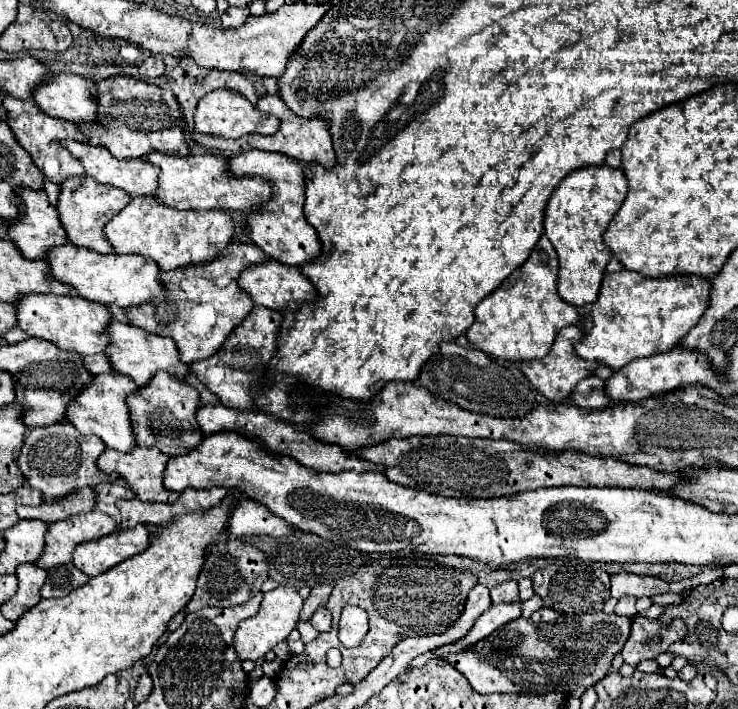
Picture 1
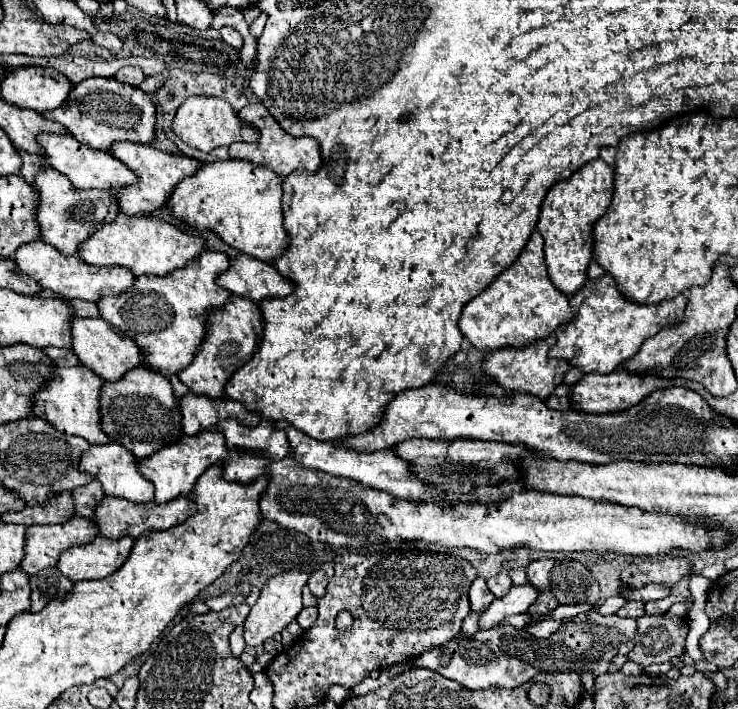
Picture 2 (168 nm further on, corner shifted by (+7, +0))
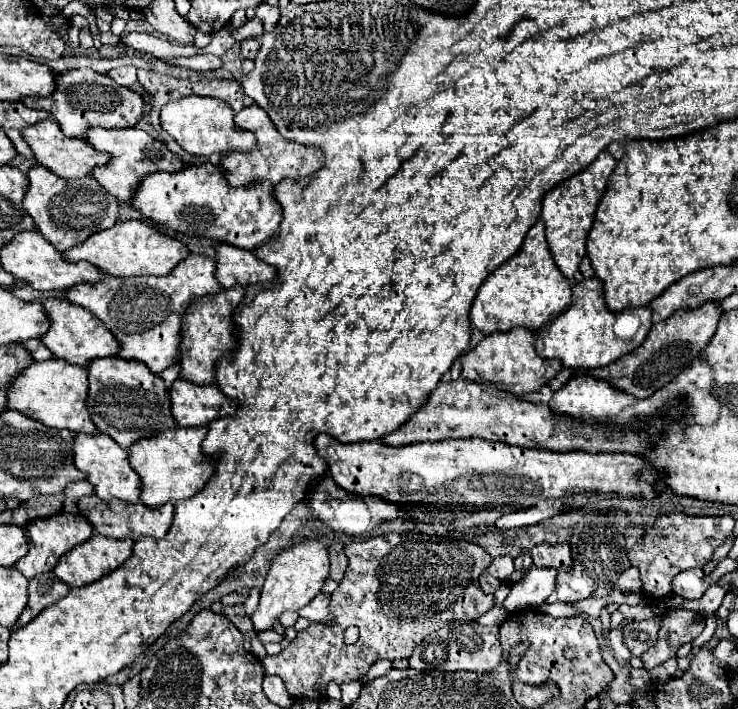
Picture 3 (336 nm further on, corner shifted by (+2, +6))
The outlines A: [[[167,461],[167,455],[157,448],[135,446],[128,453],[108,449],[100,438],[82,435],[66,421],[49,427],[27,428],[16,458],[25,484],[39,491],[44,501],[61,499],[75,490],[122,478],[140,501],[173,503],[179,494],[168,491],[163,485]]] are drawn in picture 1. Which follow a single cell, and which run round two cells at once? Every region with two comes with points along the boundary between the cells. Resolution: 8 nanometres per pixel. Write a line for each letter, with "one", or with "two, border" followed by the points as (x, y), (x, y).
A: two, border (107, 448), (95, 459), (95, 465), (102, 472), (107, 474), (114, 472), (119, 477)

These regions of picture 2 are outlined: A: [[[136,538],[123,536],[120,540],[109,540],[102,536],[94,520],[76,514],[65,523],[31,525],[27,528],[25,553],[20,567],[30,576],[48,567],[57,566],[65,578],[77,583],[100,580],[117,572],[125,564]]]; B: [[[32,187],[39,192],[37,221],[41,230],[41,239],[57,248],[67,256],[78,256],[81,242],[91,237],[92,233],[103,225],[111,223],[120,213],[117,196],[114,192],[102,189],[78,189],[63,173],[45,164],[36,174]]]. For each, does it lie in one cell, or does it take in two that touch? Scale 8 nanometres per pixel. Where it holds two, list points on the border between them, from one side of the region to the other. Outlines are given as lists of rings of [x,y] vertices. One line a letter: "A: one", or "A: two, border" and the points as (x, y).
A: two, border (99, 533), (85, 544), (74, 544), (67, 548), (59, 556), (56, 562), (57, 565)
B: one

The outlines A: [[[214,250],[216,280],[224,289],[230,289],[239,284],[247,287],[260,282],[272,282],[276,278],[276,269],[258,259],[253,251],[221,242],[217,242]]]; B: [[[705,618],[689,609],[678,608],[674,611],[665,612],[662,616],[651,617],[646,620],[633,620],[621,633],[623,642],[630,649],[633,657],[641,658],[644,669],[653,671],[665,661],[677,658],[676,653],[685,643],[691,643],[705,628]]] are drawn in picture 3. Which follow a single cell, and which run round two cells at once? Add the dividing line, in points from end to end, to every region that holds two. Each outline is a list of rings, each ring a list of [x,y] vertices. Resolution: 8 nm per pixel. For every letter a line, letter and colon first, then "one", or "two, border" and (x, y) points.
A: one
B: two, border (661, 616), (655, 643), (641, 657)

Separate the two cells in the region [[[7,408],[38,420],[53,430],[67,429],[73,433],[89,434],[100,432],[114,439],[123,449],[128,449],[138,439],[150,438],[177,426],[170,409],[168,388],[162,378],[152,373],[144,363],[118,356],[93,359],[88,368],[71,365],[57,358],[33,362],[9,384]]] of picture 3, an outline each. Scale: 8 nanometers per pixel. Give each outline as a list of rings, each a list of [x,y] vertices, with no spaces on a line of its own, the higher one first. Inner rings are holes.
[[[111,356],[93,359],[87,370],[89,390],[86,405],[90,419],[97,432],[108,435],[123,449],[128,449],[138,439],[150,438],[177,426],[171,413],[167,386],[144,363]]]
[[[57,358],[33,362],[20,371],[9,384],[7,408],[38,420],[42,425],[53,430],[67,429],[73,433],[95,434],[97,429],[90,419],[86,405],[88,390],[87,368],[71,365]]]

